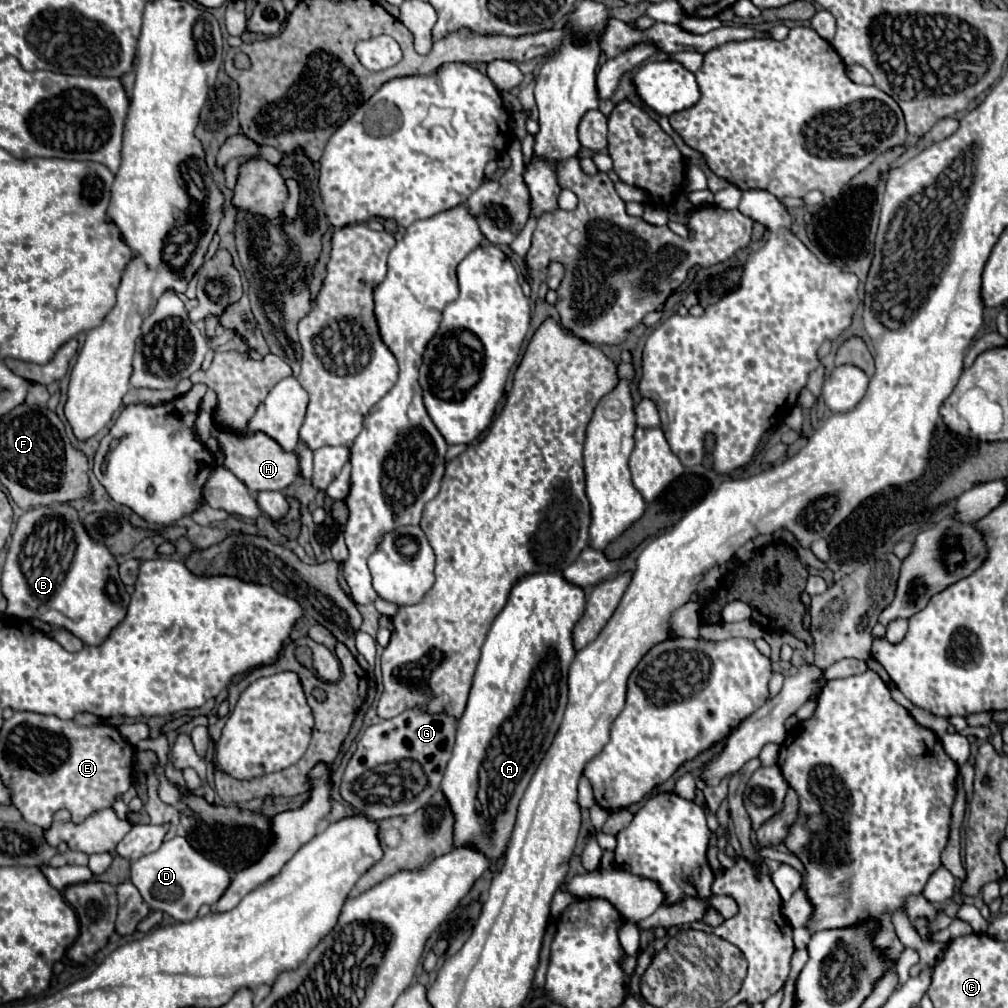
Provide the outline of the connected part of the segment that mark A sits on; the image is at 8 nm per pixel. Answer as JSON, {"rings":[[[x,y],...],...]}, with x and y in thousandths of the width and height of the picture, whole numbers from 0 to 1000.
{"rings":[[[533,568],[513,576],[513,580],[507,584],[501,604],[489,616],[477,644],[477,656],[471,666],[465,695],[455,713],[449,749],[443,757],[438,777],[438,785],[451,807],[449,840],[471,834],[471,842],[479,842],[479,848],[487,850],[487,856],[501,848],[513,813],[515,795],[531,763],[535,761],[535,755],[547,741],[547,735],[559,713],[563,699],[563,664],[570,652],[568,622],[574,618],[578,608],[578,584],[561,576],[557,568]]]}

